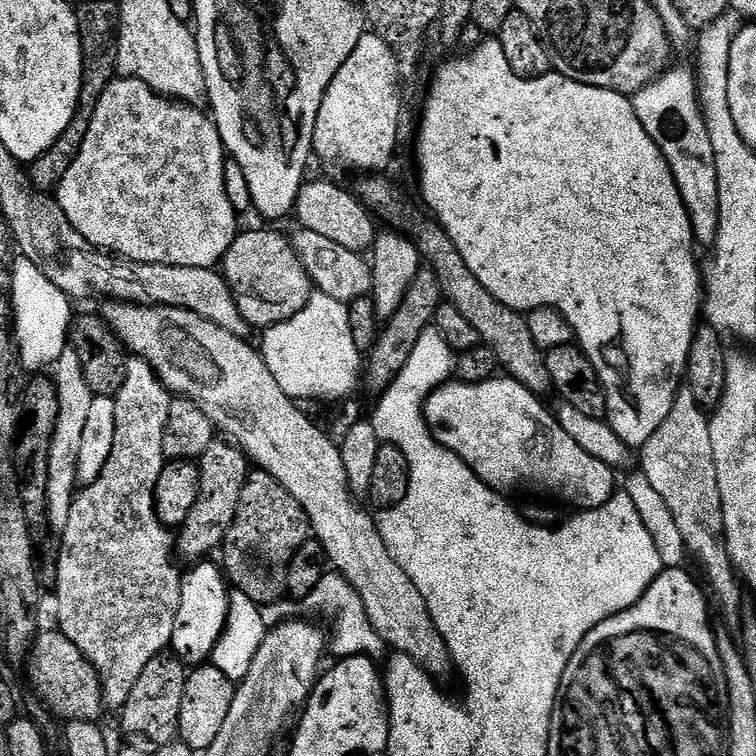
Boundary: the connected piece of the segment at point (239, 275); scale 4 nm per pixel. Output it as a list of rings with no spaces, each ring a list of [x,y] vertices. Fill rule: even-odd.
[[[241,231],[224,255],[222,275],[232,288],[242,318],[257,330],[294,318],[314,291],[312,280],[302,266],[291,239],[280,232]]]

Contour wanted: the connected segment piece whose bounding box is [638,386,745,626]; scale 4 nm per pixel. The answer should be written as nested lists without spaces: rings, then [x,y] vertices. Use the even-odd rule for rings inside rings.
[[[687,386],[677,392],[674,406],[670,414],[666,414],[666,422],[662,422],[662,426],[658,426],[658,430],[654,430],[654,434],[639,449],[638,468],[646,474],[646,478],[650,478],[650,486],[658,490],[670,514],[674,514],[674,526],[678,526],[678,534],[682,534],[687,555],[700,563],[705,576],[703,579],[706,582],[708,579],[712,586],[716,600],[724,611],[725,622],[732,624],[728,626],[739,625],[745,607],[744,596],[740,593],[742,580],[733,565],[728,537],[724,534],[724,507],[718,470],[714,466],[712,425],[709,413],[698,406]]]

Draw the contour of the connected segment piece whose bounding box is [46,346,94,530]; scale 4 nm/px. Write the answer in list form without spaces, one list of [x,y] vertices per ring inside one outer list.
[[[68,346],[56,359],[54,383],[58,390],[58,426],[54,426],[54,442],[50,442],[50,486],[46,490],[48,499],[48,518],[51,527],[63,530],[68,525],[70,506],[78,491],[78,454],[82,447],[82,433],[88,421],[90,402],[94,393],[86,382],[82,362],[76,349]]]

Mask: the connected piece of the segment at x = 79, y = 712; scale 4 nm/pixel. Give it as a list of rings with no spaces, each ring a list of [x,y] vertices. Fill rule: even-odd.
[[[53,630],[41,631],[37,635],[30,653],[32,660],[32,684],[36,687],[39,703],[43,704],[53,717],[64,722],[73,720],[99,721],[100,715],[106,712],[104,703],[104,687],[100,684],[100,676],[94,670],[94,666],[66,638],[63,632]],[[61,716],[61,717],[60,717]]]

